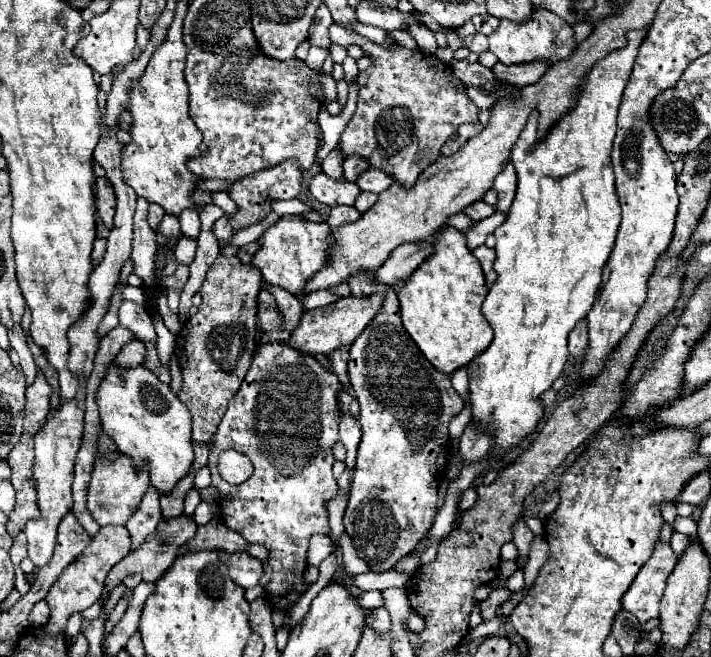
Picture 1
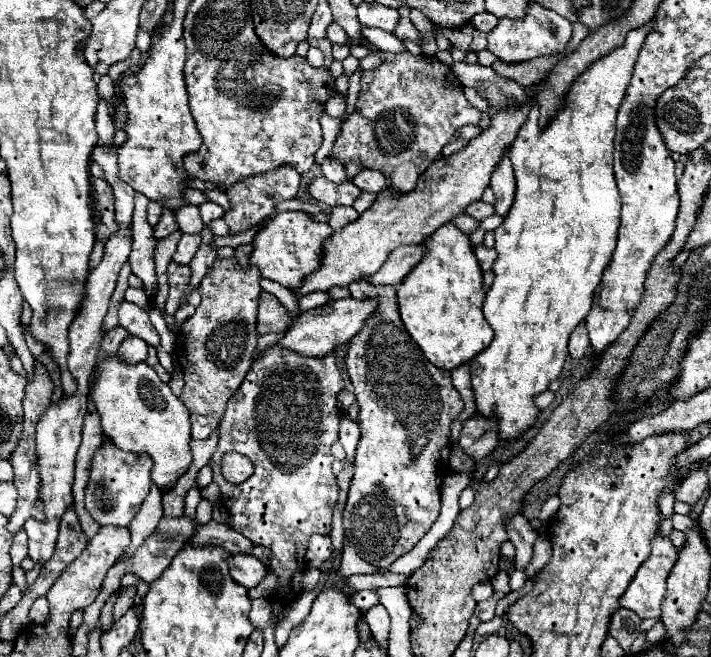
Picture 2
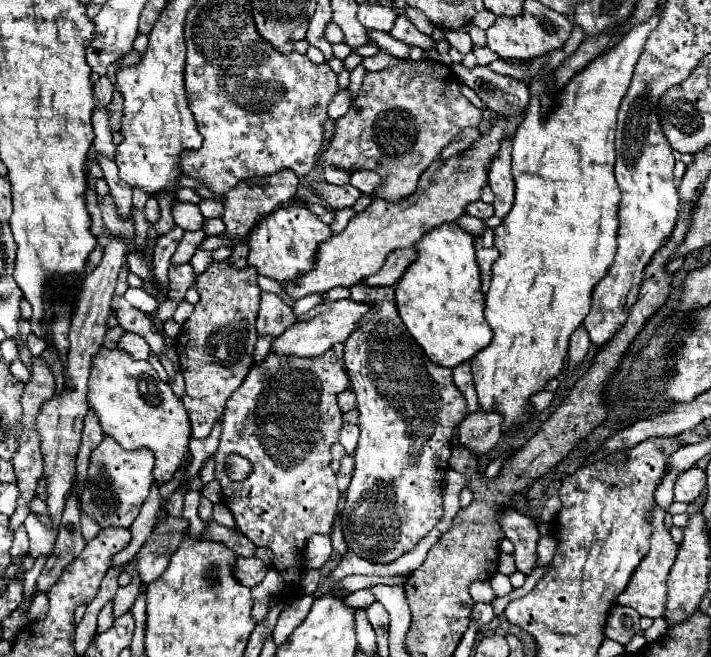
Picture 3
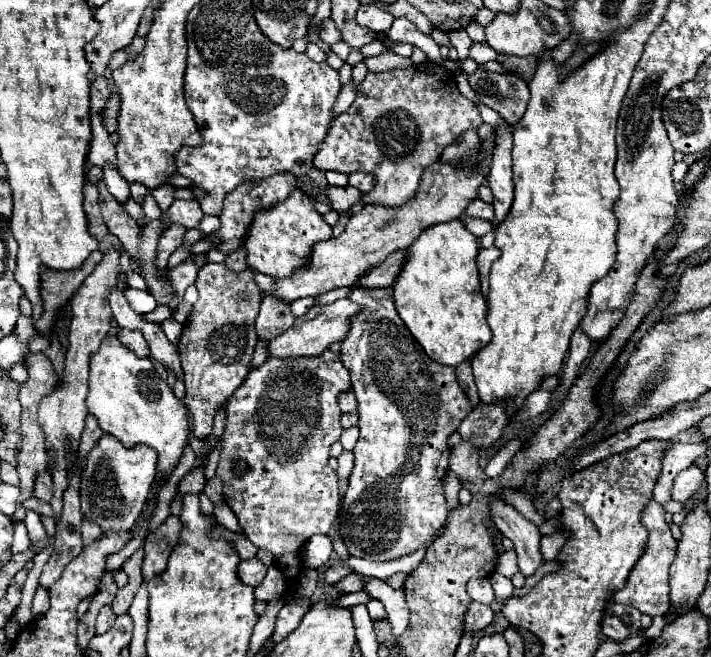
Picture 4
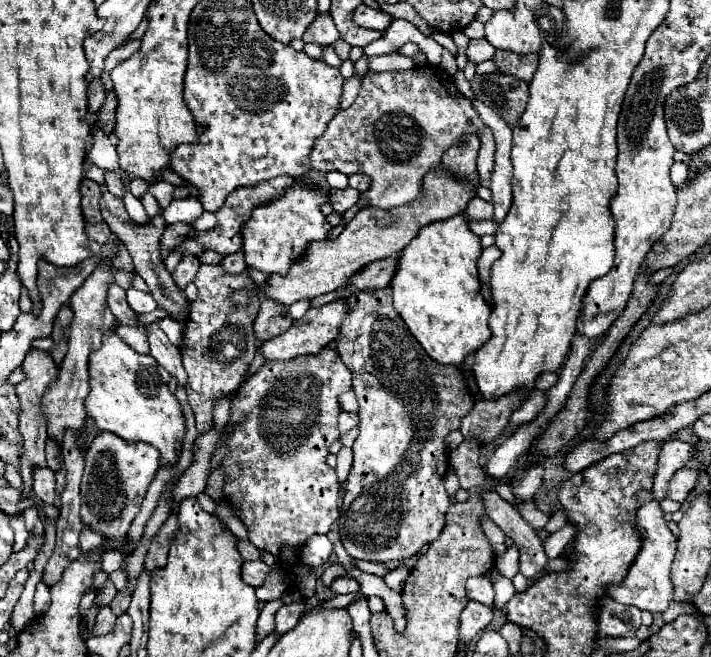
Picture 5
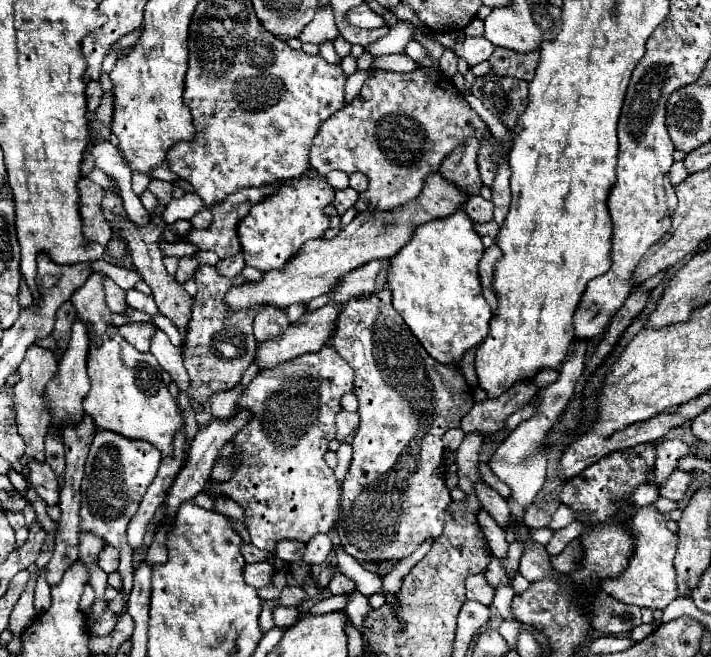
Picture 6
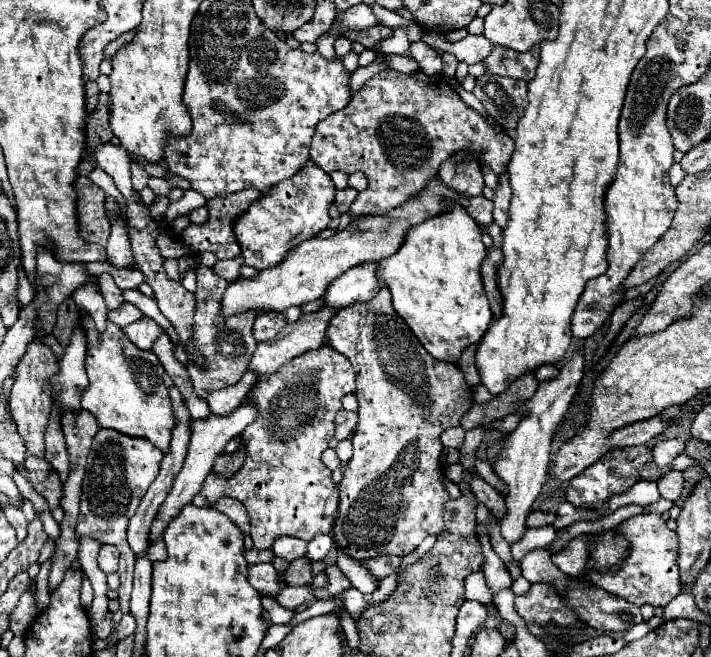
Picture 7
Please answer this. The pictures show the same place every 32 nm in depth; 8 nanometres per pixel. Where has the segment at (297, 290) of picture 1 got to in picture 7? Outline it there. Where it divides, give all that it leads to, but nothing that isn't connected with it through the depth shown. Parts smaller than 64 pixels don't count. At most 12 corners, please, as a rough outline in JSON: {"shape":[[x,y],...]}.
{"shape":[[314,160],[234,220],[244,264],[324,230],[336,188]]}

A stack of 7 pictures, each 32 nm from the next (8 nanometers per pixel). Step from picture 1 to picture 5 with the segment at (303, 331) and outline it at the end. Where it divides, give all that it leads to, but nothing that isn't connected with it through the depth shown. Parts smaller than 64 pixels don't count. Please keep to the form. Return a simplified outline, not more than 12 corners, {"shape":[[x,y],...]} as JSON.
{"shape":[[346,300],[310,308],[260,344],[264,362],[318,354],[338,336]]}

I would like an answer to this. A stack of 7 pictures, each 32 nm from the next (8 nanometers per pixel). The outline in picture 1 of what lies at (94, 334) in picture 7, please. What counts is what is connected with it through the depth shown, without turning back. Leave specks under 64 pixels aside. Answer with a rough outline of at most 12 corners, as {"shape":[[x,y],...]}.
{"shape":[[110,362],[104,432],[168,494],[194,460],[190,412],[144,364]]}

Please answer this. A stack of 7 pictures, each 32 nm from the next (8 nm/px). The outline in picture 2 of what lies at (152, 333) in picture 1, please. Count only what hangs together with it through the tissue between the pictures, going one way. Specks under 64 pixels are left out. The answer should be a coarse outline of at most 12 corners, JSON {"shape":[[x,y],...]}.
{"shape":[[122,300],[122,328],[158,350],[160,336],[148,312]]}

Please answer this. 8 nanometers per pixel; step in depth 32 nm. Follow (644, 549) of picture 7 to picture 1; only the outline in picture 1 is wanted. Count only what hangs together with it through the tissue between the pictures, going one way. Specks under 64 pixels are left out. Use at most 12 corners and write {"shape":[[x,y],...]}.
{"shape":[[658,540],[622,596],[642,624],[658,618],[674,570],[670,542]]}

